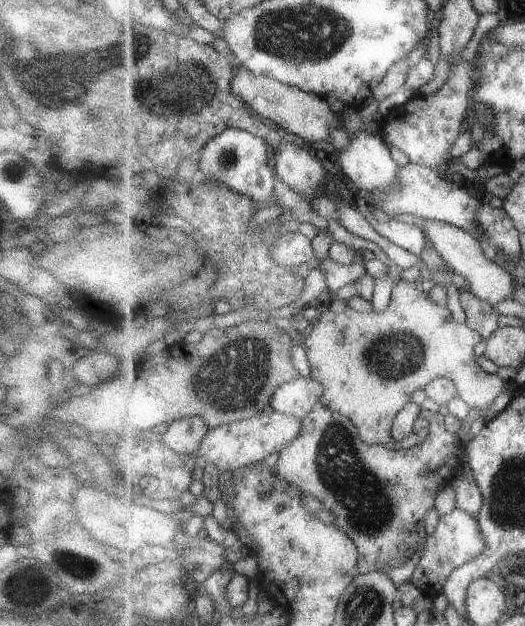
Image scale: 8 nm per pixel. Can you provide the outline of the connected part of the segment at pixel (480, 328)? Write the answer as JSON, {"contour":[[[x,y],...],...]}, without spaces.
{"contour":[[[461,290],[461,305],[463,305],[466,313],[466,324],[477,331],[487,341],[497,329],[499,329],[499,317],[501,314],[496,310],[496,307],[489,302],[479,299],[470,290]]]}

